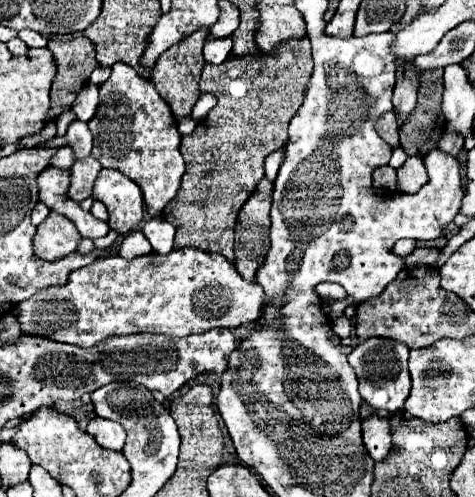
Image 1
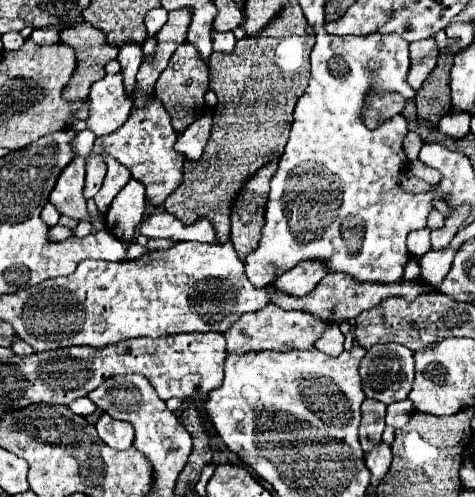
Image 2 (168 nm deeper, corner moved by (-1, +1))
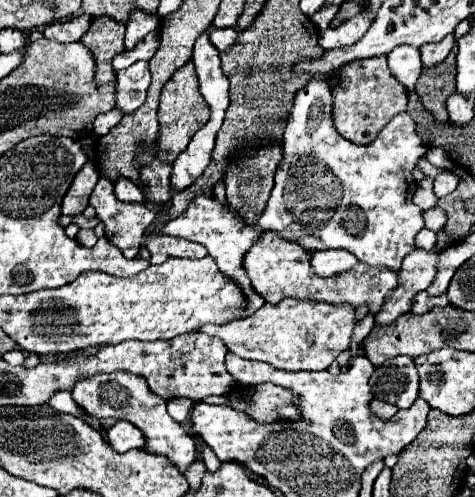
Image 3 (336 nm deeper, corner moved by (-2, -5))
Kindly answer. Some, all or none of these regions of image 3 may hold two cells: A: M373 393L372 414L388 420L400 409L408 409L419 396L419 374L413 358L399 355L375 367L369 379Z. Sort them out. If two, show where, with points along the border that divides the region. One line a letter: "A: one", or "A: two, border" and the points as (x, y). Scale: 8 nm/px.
A: two, border (373, 398), (381, 398), (388, 403), (394, 404), (399, 409)

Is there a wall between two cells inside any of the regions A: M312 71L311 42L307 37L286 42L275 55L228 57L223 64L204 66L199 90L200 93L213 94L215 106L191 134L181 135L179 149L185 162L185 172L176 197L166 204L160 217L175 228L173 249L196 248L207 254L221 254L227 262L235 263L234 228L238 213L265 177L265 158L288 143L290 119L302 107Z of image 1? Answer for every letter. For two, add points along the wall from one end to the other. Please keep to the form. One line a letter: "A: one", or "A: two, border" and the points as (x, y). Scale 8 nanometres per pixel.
A: one

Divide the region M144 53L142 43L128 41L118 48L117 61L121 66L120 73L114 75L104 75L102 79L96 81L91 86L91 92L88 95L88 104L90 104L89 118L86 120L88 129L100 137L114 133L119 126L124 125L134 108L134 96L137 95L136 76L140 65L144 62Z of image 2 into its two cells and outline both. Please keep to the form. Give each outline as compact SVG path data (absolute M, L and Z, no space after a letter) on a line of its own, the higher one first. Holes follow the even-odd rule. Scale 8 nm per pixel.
M128 41L118 48L117 61L119 61L120 72L124 77L124 89L132 99L137 95L136 76L144 58L142 43Z
M121 72L106 74L93 83L88 104L90 113L86 125L100 137L114 133L119 126L124 125L134 108L134 100L124 89L124 77Z

